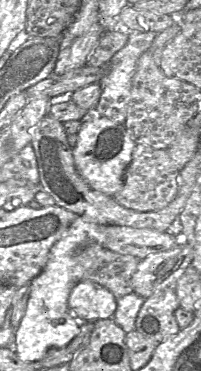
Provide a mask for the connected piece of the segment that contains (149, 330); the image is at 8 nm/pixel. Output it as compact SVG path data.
M173 287L157 291L145 298L136 318L136 330L154 342L166 341L180 331L175 318L179 306Z

